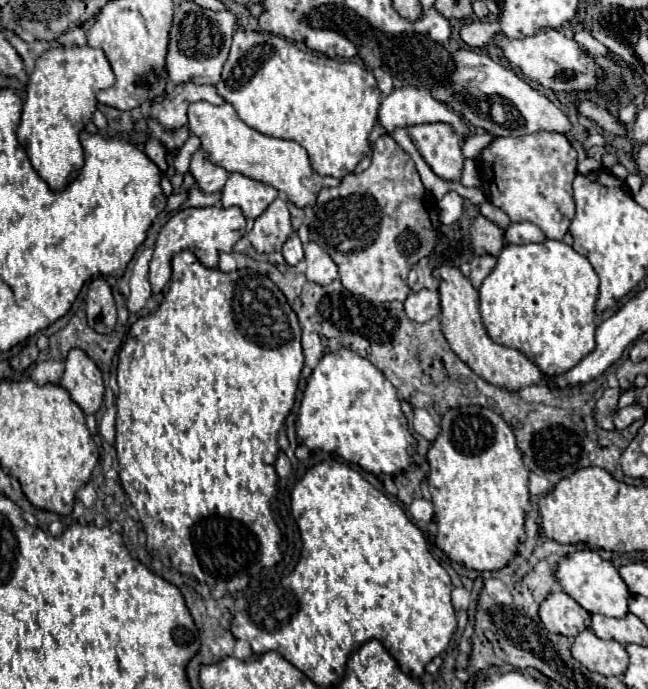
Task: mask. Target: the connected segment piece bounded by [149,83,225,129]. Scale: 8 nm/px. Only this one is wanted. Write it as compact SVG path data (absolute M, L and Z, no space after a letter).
M183 83L183 85L173 85L165 95L165 99L151 107L149 117L159 121L165 129L177 129L181 125L187 125L187 109L191 103L197 101L207 101L211 105L225 103L225 99L219 97L213 85Z

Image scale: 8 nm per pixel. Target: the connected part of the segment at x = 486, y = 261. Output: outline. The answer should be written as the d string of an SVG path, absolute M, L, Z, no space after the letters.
M481 255L471 261L471 283L475 289L479 289L479 285L487 277L487 273L491 273L495 263L497 263L497 257L493 255Z

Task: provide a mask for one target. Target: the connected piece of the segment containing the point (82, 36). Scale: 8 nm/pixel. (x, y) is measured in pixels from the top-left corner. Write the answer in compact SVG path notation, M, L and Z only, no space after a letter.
M75 27L75 29L71 29L69 33L61 35L57 41L59 41L59 43L65 43L65 45L69 45L69 43L85 45L85 43L87 43L87 33L83 31L83 27Z

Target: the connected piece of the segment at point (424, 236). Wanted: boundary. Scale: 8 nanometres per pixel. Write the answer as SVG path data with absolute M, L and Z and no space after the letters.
M383 135L373 145L373 159L369 169L363 173L349 173L343 177L341 185L331 189L321 189L317 203L311 207L313 219L309 223L311 241L325 249L339 267L339 279L347 291L353 295L363 295L369 301L405 301L411 289L405 279L411 267L425 255L431 253L433 241L437 237L435 223L427 209L427 191L419 179L413 159L389 137Z

